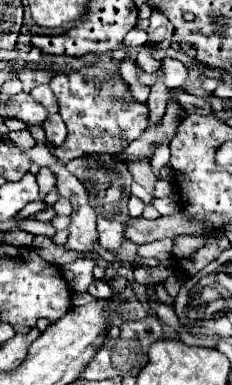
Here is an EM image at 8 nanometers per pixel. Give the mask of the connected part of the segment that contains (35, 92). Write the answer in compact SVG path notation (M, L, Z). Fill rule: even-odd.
M43 84L33 88L33 90L31 90L31 96L33 96L41 106L45 106L49 114L55 114L55 112L57 112L57 99L49 84Z

